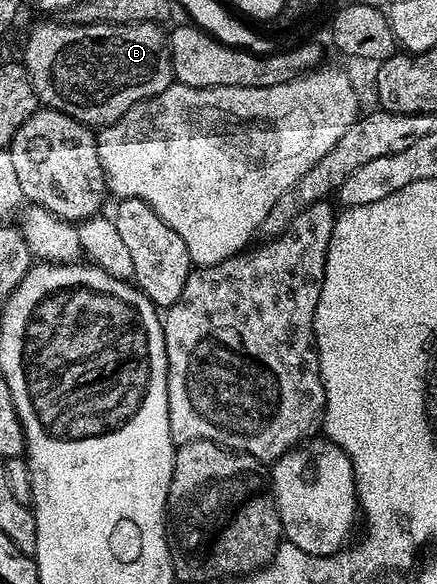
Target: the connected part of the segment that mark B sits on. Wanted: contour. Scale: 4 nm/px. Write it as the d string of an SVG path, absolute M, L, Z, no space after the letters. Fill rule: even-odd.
M60 21L41 22L25 38L25 51L19 55L42 107L58 110L90 128L104 128L119 121L132 106L154 98L174 85L166 31L155 22L126 26L74 26Z

